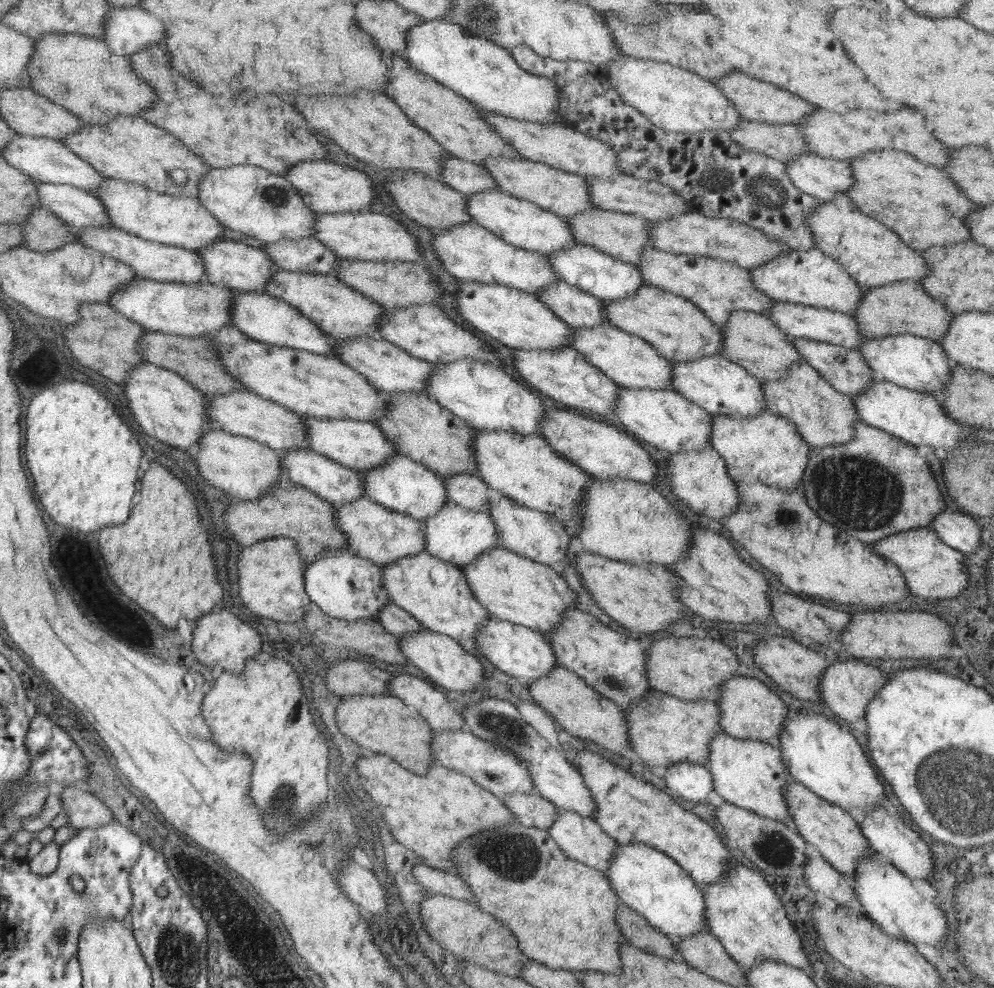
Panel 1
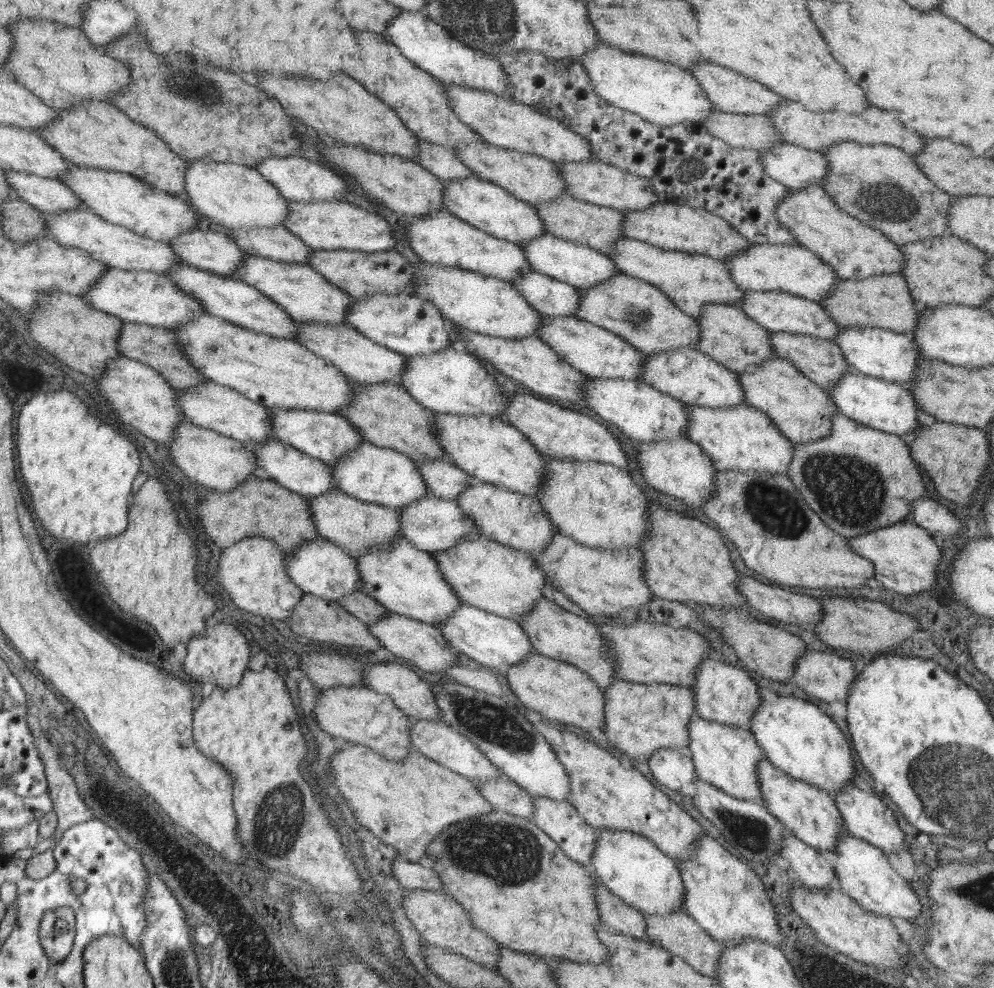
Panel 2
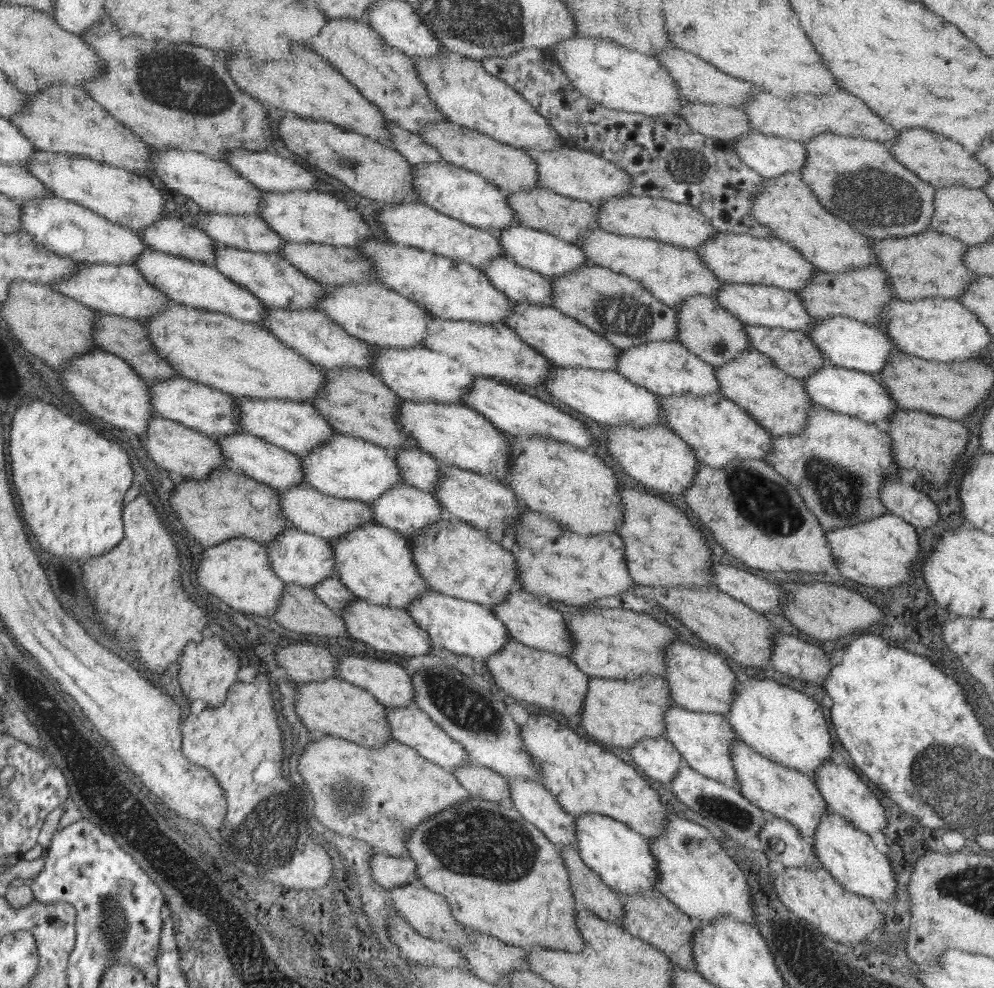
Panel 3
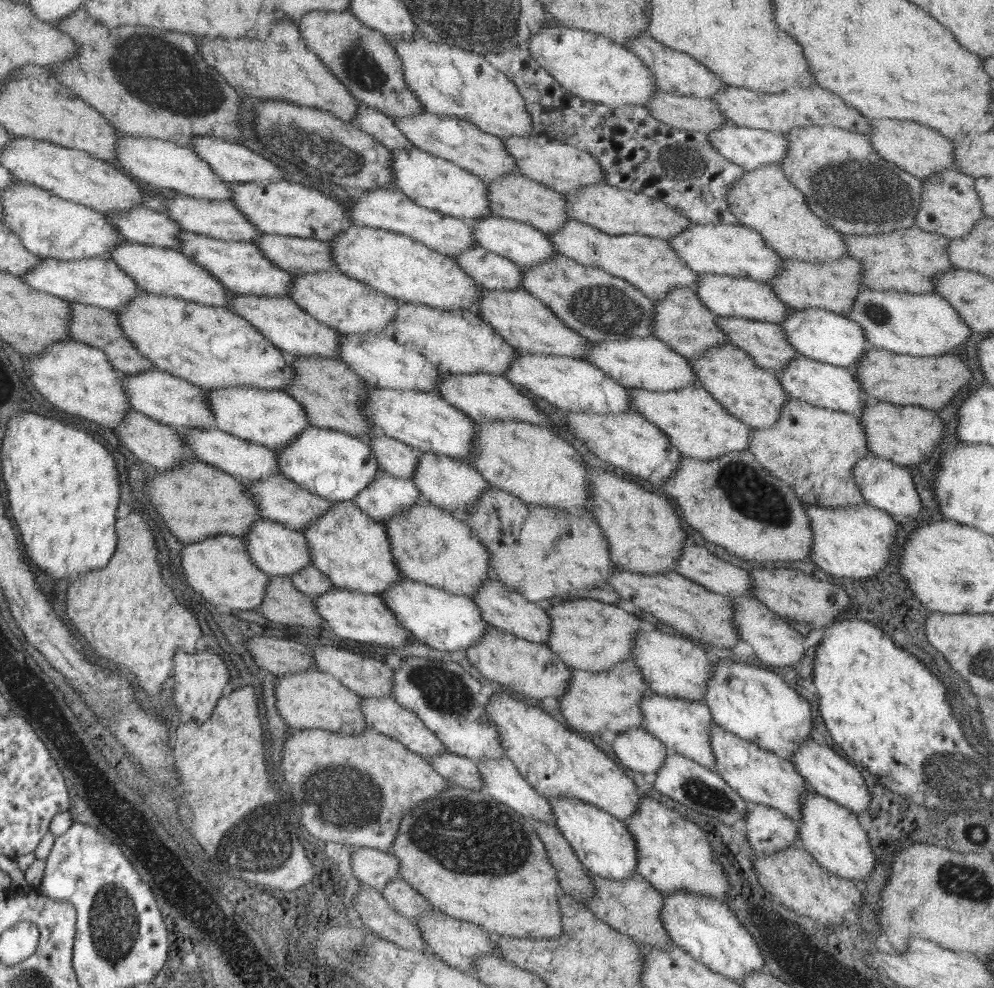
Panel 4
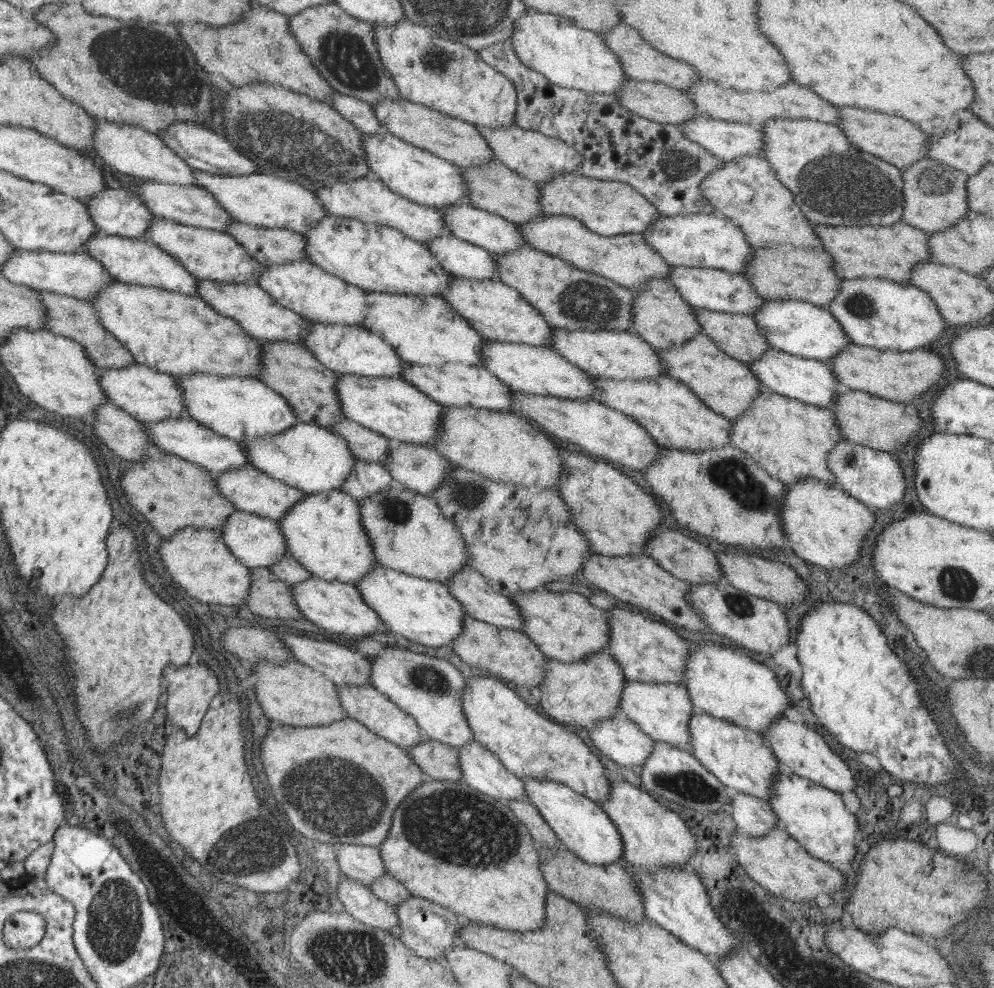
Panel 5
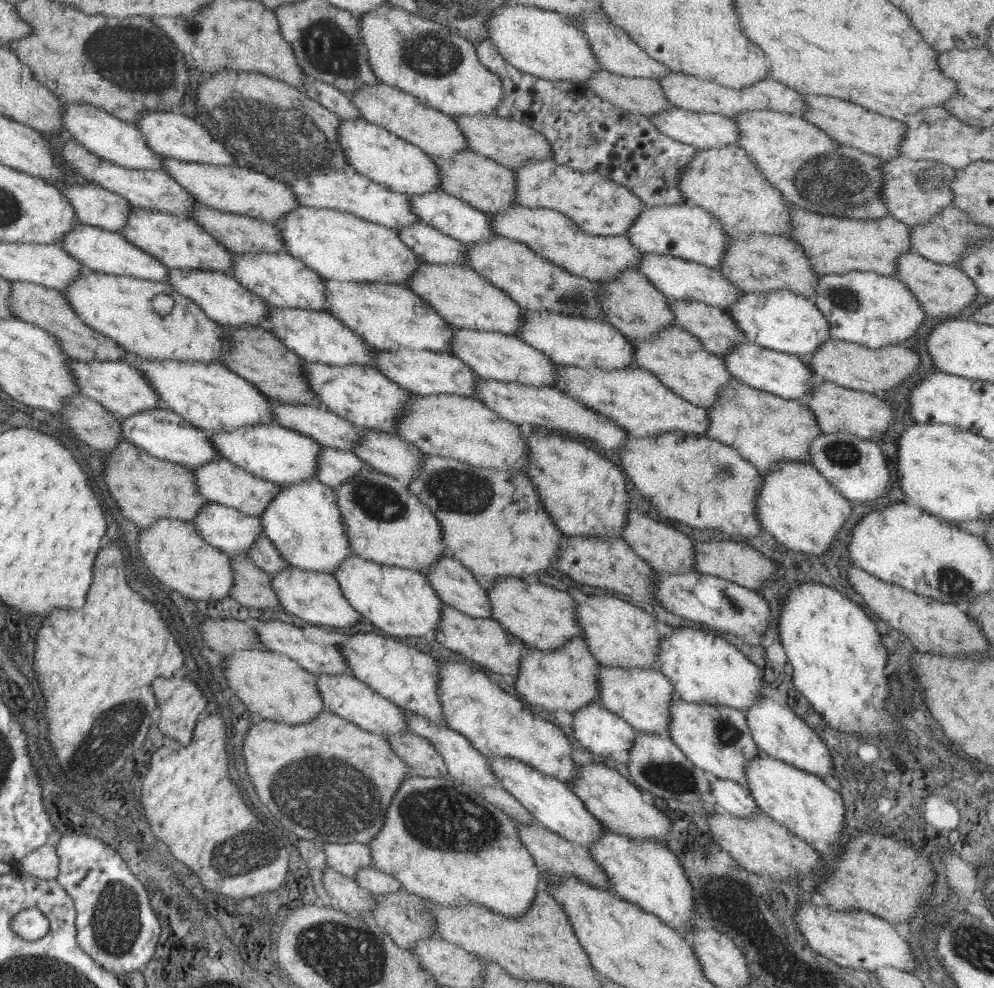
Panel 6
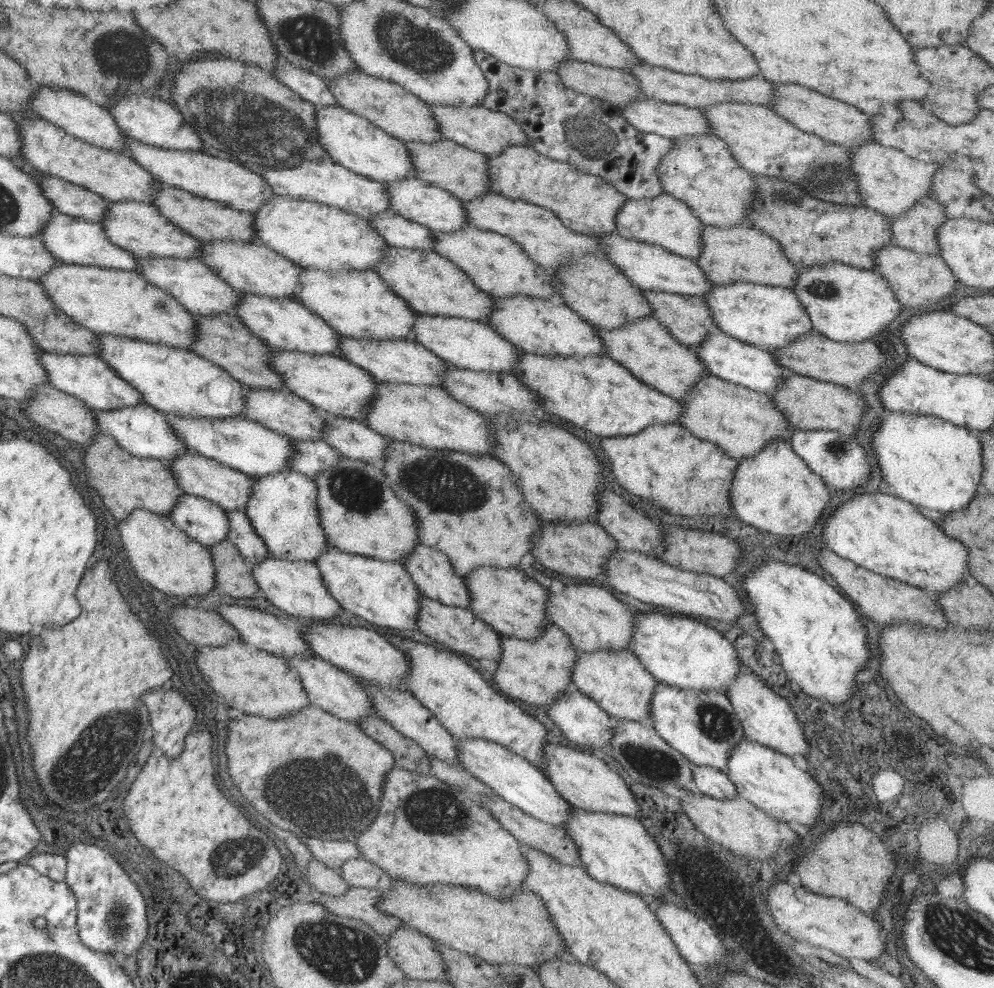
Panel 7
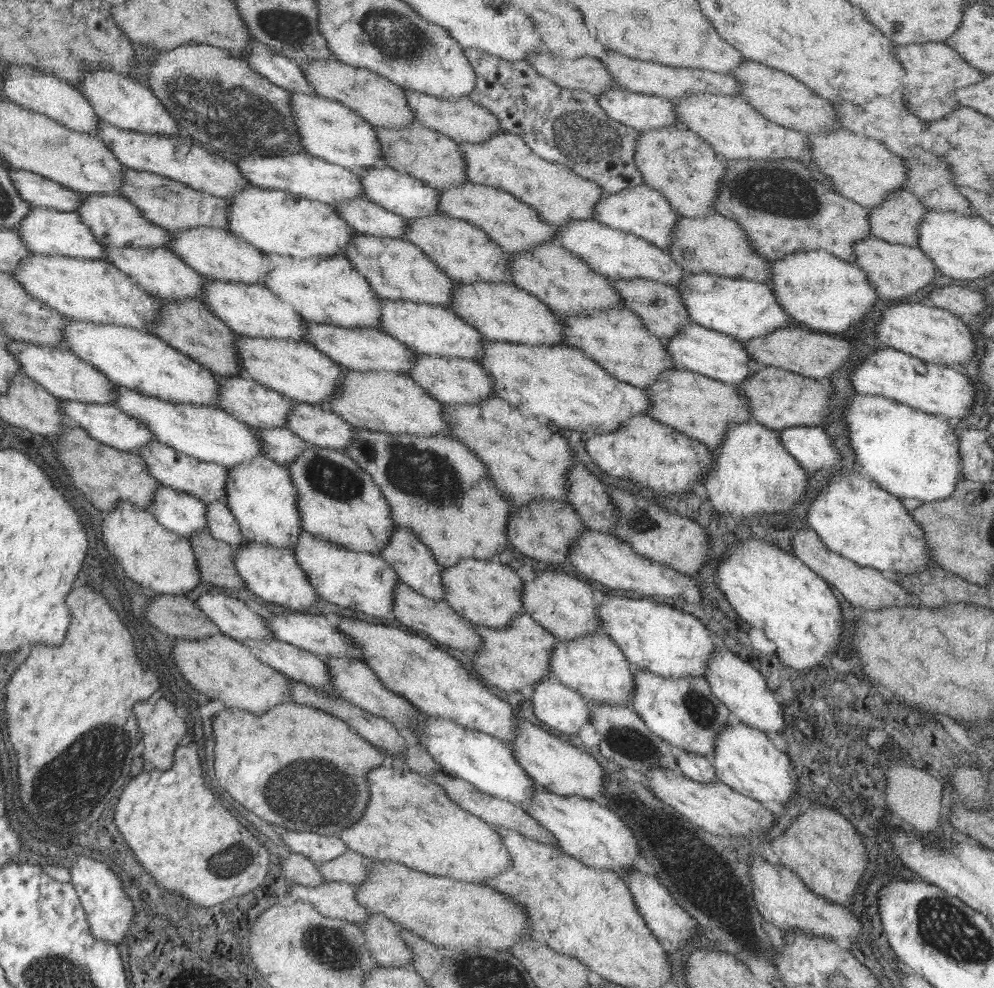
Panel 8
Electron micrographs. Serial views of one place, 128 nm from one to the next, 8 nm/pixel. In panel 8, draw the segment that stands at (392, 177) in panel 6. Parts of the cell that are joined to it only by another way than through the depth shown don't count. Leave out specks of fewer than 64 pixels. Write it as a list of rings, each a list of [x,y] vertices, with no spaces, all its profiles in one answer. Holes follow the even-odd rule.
[[[297,91],[291,92],[289,104],[293,124],[297,126],[299,145],[305,153],[355,172],[385,167],[374,127],[352,109],[317,94],[307,95]]]

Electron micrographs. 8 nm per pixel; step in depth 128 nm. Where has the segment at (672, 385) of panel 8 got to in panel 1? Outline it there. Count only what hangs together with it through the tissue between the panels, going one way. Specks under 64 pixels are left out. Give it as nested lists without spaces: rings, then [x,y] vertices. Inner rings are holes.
[[[853,421],[851,427],[852,436],[848,442],[809,449],[800,487],[809,508],[841,533],[869,544],[901,531],[930,528],[933,517],[947,507],[925,463],[923,451],[859,421]]]

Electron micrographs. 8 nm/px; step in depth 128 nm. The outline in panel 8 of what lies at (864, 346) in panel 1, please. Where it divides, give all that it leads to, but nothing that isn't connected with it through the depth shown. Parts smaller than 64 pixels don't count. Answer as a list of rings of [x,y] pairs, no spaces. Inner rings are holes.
[[[688,272],[675,287],[685,302],[685,312],[689,312],[691,323],[725,333],[740,342],[757,336],[763,337],[773,329],[789,324],[789,316],[783,312],[781,304],[777,304],[771,286],[766,283],[721,277],[715,273]]]

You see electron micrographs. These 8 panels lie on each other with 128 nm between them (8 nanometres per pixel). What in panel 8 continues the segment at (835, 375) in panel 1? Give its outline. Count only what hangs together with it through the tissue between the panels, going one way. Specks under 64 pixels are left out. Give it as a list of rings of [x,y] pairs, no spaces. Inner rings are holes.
[[[645,277],[634,279],[613,279],[613,290],[621,296],[621,308],[634,311],[641,320],[641,326],[649,330],[663,342],[677,333],[681,325],[689,325],[689,312],[685,312],[685,302],[681,300],[675,286],[663,284]]]

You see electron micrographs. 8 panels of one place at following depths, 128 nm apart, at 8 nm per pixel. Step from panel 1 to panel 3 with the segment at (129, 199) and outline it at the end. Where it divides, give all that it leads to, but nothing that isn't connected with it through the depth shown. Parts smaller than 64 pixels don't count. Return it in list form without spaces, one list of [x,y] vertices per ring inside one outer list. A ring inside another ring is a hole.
[[[35,150],[33,155],[29,155],[27,165],[23,168],[37,178],[54,197],[84,205],[108,221],[133,232],[141,232],[141,229],[145,229],[153,221],[164,218],[166,212],[171,209],[173,198],[166,197],[161,191],[153,188],[147,176],[87,159],[87,156]]]

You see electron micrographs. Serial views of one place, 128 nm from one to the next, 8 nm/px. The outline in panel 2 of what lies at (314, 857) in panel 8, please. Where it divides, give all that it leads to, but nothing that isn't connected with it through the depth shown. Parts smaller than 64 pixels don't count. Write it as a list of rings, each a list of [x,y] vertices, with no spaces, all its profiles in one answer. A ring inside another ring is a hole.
[[[399,856],[391,862],[393,878],[404,890],[421,889],[442,892],[436,872],[416,862],[406,861]]]

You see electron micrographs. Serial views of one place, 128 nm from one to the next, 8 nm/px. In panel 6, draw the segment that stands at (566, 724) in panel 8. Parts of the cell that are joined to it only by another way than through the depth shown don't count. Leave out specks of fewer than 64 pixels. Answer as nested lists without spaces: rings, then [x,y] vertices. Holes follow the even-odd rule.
[[[598,702],[587,703],[573,711],[572,718],[573,738],[600,757],[612,758],[613,752],[629,750],[637,736],[627,721]]]

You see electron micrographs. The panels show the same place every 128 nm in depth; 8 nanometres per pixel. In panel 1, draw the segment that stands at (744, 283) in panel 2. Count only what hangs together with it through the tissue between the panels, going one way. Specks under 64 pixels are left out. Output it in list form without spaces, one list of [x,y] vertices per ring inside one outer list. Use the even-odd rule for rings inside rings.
[[[817,248],[807,251],[779,253],[777,257],[761,263],[750,270],[751,284],[759,292],[775,301],[789,301],[812,307],[855,313],[863,289],[845,272],[845,268],[835,260],[825,256]]]

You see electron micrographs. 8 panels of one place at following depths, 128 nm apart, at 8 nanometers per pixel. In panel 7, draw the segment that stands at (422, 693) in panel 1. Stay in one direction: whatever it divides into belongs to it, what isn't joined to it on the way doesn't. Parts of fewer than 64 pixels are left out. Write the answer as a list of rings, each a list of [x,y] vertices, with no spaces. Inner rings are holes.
[[[219,604],[216,613],[237,630],[241,641],[250,646],[271,653],[276,657],[281,657],[281,659],[292,658],[295,655],[316,656],[313,654],[313,650],[309,650],[309,644],[305,644],[305,640],[301,638],[301,632],[295,626],[289,628],[289,626],[285,626],[283,622],[280,622],[279,619],[269,613],[265,613],[262,610],[259,611],[255,607],[237,604]]]

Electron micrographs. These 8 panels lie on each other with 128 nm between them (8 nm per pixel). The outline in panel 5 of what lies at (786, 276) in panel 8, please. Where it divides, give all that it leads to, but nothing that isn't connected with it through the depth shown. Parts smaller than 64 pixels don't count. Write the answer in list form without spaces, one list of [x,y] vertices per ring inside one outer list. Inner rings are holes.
[[[859,277],[841,279],[839,286],[825,308],[841,324],[849,343],[901,352],[924,349],[948,327],[929,294],[911,284],[899,285],[885,278]]]

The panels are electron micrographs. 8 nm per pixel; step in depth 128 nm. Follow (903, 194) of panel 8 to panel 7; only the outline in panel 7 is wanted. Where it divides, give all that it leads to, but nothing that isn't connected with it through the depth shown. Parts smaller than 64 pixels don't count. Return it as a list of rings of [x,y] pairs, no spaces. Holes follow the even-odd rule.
[[[921,197],[905,213],[889,217],[892,244],[916,253],[937,255],[937,227],[946,218],[933,198]]]

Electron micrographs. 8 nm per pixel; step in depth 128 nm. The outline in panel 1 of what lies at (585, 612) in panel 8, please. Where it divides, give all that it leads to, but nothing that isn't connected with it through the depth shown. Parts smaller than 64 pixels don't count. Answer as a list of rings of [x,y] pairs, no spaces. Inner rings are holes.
[[[739,674],[735,677],[727,677],[719,685],[719,697],[717,697],[717,708],[719,708],[719,724],[721,731],[729,736],[741,739],[755,739],[774,743],[781,725],[785,723],[787,706],[779,700],[779,697],[761,681],[748,675]]]

